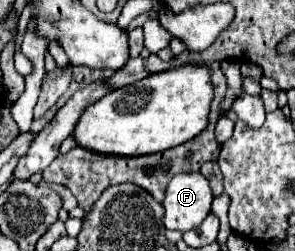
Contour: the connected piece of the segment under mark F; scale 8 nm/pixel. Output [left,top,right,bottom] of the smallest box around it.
[164,174,214,230]

